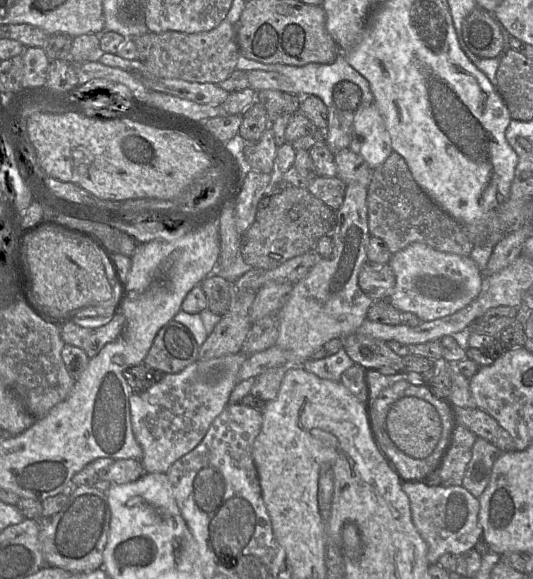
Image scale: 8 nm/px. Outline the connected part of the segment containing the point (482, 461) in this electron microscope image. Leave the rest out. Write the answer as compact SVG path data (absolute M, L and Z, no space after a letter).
M481 437L476 438L462 481L462 486L474 497L480 497L487 487L493 464L501 453L502 451L488 440Z

